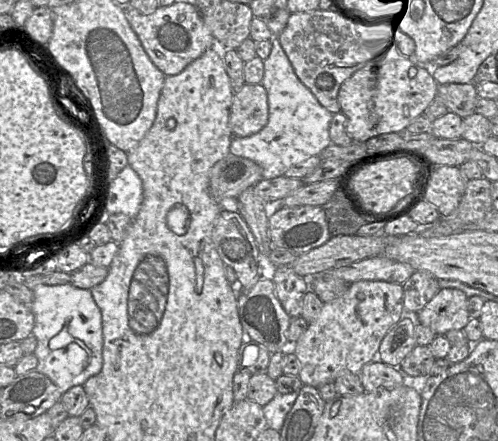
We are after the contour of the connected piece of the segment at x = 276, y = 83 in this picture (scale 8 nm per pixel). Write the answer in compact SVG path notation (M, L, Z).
M273 37L271 42L272 50L264 60L261 82L268 97L268 122L256 134L233 137L230 144L230 154L257 163L262 169L262 179L267 180L284 176L289 168L312 156L319 156L332 143L329 126L333 116L297 77L279 38Z

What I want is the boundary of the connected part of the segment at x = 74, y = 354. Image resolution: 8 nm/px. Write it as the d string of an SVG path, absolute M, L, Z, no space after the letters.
M70 283L59 285L36 285L33 287L34 300L31 310L35 324L32 335L37 340L35 356L38 364L35 370L48 376L65 393L70 388L83 385L90 377L100 373L103 365L102 315L89 289L82 289Z

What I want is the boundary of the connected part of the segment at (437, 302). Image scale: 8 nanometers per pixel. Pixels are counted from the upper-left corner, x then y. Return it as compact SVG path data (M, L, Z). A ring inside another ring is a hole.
M443 288L418 313L419 323L436 335L463 330L470 320L468 296L459 289Z

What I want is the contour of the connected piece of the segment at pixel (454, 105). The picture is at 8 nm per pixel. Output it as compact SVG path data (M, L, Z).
M474 83L438 85L437 97L462 119L475 113L478 94Z

